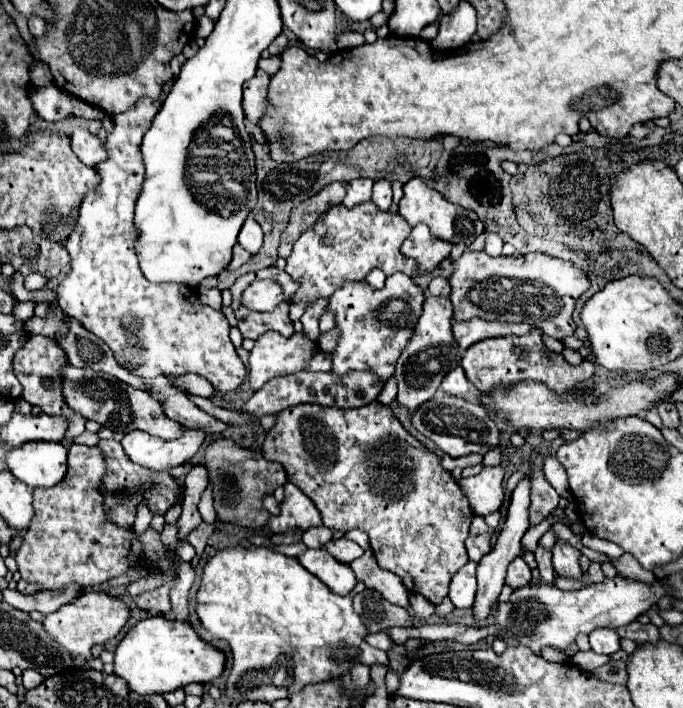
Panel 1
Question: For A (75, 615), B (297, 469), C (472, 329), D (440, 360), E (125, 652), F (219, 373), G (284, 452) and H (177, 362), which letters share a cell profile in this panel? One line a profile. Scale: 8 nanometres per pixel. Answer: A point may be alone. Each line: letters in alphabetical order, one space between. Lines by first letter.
A
B G
C
D
E
F H

